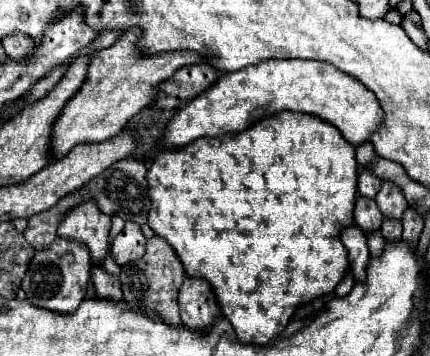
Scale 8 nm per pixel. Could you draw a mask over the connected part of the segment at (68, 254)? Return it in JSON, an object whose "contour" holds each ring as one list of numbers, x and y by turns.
{"contour":[[57,237,49,249,35,253,23,277,21,289,25,291,27,301,35,307,49,309,55,313,75,313,79,303,85,299,89,287,89,275,91,275,91,257,85,245,73,245,71,241,61,241]]}

